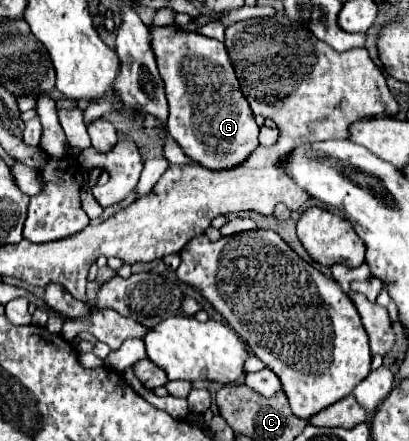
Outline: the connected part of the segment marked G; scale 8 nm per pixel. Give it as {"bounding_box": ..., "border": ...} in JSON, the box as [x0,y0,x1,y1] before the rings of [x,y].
{"bounding_box":[150,25,258,169],"border":[[[176,25],[168,27],[152,27],[150,29],[150,45],[156,55],[158,71],[164,81],[166,99],[170,105],[170,115],[166,121],[170,137],[182,147],[182,151],[194,161],[204,165],[206,169],[226,169],[242,163],[256,147],[258,147],[258,125],[250,111],[248,101],[244,99],[238,79],[234,75],[232,63],[228,59],[224,43],[204,37],[200,33],[184,31]]]}

